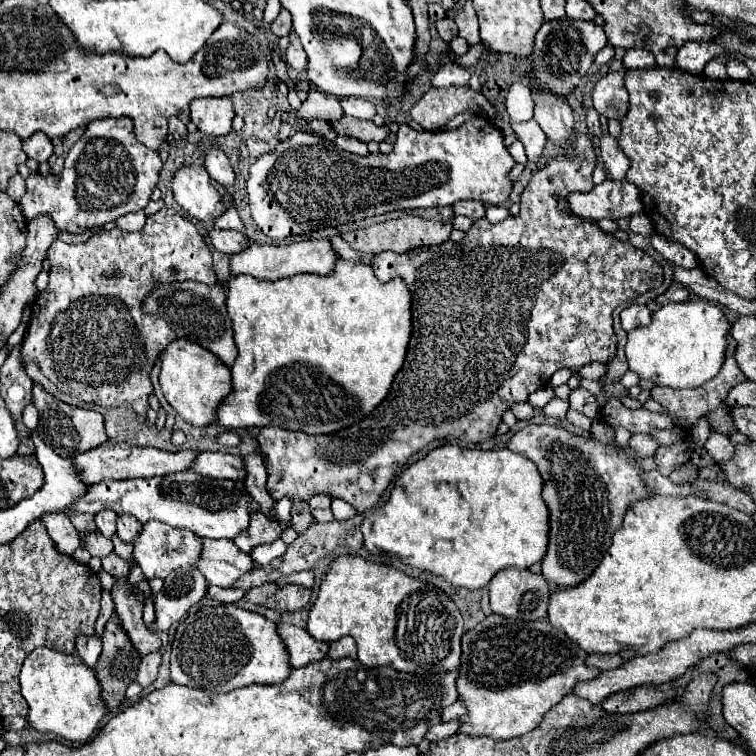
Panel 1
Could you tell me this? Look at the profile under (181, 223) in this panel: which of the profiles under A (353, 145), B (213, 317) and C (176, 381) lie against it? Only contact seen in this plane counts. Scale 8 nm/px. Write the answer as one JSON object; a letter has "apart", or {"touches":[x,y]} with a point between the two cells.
{"A":"apart","B":{"touches":[169,282]},"C":{"touches":[166,346]}}

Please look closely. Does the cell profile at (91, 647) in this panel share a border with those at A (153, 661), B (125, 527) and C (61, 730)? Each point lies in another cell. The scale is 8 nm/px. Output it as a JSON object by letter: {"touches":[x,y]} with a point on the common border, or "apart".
{"A":"apart","B":"apart","C":{"touches":[83,661]}}

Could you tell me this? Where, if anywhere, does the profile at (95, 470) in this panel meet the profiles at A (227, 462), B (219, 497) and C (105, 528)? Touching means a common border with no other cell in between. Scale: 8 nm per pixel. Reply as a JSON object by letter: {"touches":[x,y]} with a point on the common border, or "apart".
{"A":{"touches":[193,460]},"B":{"touches":[139,477]},"C":"apart"}

